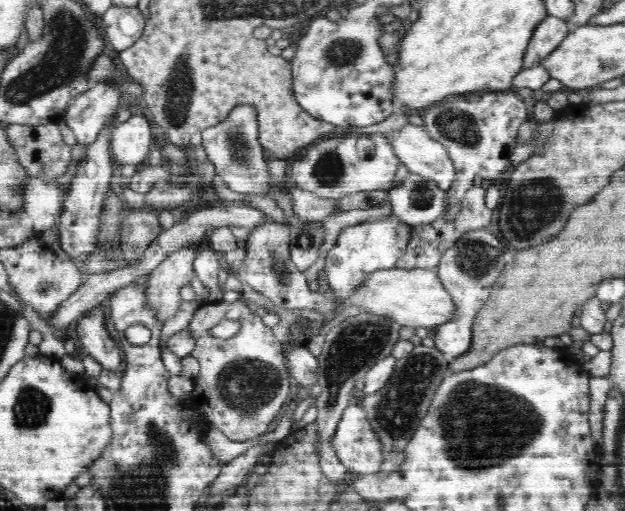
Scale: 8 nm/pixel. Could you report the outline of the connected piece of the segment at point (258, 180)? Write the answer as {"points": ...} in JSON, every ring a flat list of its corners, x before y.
{"points":[[253,107,233,109,233,113,224,121,201,131,202,146,209,161,214,163,229,189,247,195,271,195,269,189,269,171,267,160,263,158,263,147,256,140,257,118]]}

